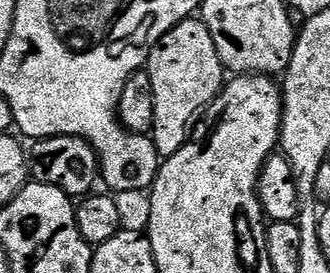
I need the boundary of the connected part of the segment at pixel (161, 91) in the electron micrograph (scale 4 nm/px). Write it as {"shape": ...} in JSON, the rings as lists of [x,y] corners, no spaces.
{"shape":[[[190,18],[180,20],[154,46],[147,61],[147,71],[151,90],[155,90],[155,122],[151,139],[158,157],[168,158],[185,145],[191,135],[191,125],[221,93],[227,80],[227,69],[215,50],[215,42],[211,42],[207,26],[199,18]]]}

